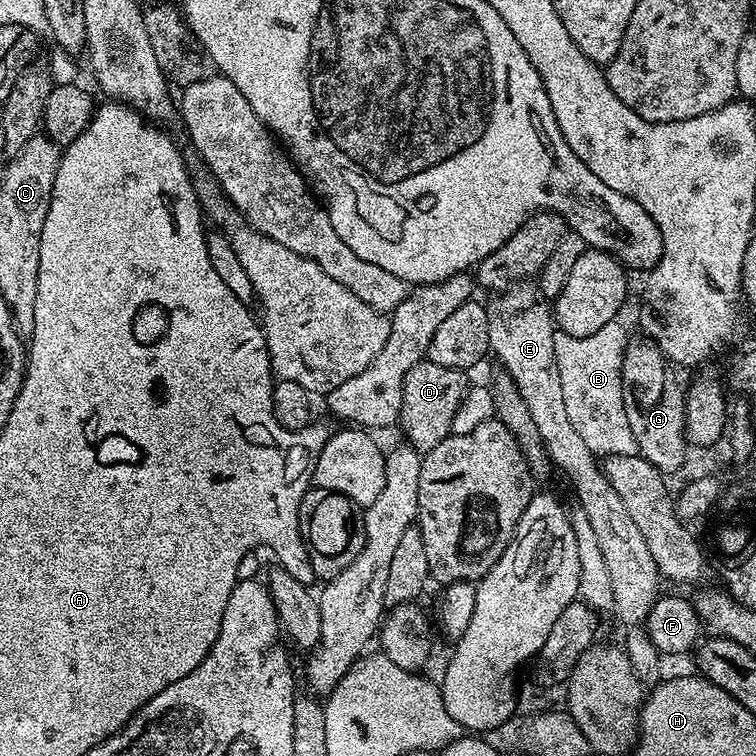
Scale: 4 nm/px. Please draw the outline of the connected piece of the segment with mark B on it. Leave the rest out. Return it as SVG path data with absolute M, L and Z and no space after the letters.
M619 319L610 321L602 330L586 338L567 336L557 331L554 354L558 358L558 378L562 378L562 399L566 402L566 418L578 430L582 442L597 457L637 455L634 433L626 422L622 390L622 364L630 333L620 325Z

